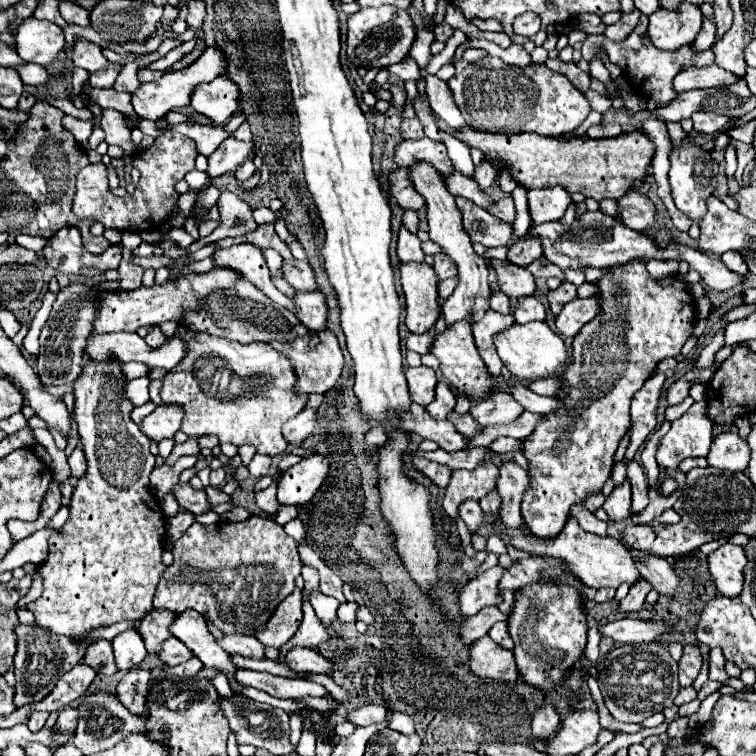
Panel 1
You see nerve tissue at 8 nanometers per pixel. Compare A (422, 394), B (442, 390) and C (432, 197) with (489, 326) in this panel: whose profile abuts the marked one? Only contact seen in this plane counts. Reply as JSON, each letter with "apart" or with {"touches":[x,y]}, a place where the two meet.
{"A":"apart","B":"apart","C":{"touches":[481,317]}}

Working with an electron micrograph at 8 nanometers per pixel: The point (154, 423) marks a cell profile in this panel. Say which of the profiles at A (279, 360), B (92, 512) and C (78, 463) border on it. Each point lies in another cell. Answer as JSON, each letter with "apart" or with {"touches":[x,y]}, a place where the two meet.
{"A":{"touches":[182,411]},"B":{"touches":[143,433]},"C":"apart"}

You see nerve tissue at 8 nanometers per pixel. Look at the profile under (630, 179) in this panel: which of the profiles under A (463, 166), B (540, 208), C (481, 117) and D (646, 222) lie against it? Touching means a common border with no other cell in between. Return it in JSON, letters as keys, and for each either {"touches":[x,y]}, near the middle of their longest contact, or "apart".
{"A":{"touches":[456,138]},"B":{"touches":[551,186]},"C":{"touches":[511,133]},"D":{"touches":[627,191]}}

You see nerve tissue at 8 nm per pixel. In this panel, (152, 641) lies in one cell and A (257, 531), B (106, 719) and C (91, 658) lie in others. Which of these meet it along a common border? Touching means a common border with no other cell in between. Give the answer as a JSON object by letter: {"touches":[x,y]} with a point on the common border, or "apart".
{"A":{"touches":[166,609]},"B":"apart","C":"apart"}

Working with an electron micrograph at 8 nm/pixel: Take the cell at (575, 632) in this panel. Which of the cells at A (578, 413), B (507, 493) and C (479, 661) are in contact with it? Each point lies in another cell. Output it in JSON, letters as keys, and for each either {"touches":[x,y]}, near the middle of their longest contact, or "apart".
{"A":"apart","B":"apart","C":{"touches":[515,662]}}

